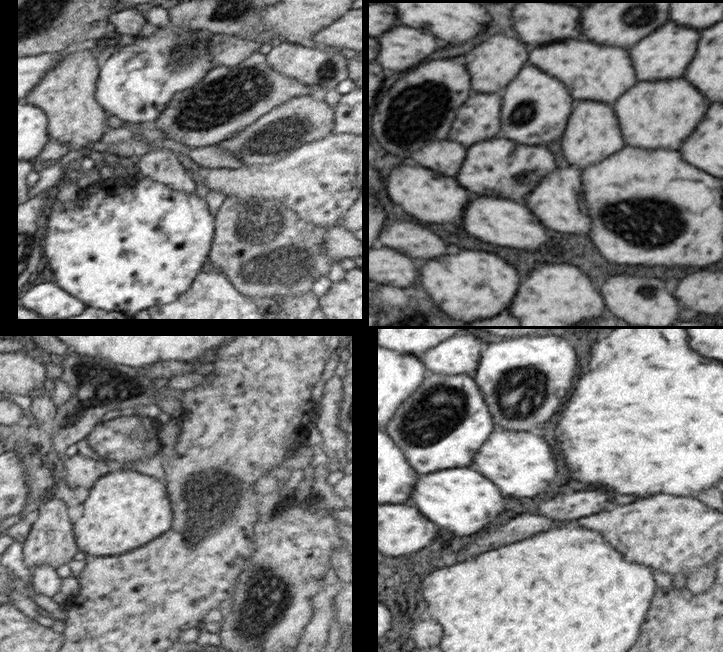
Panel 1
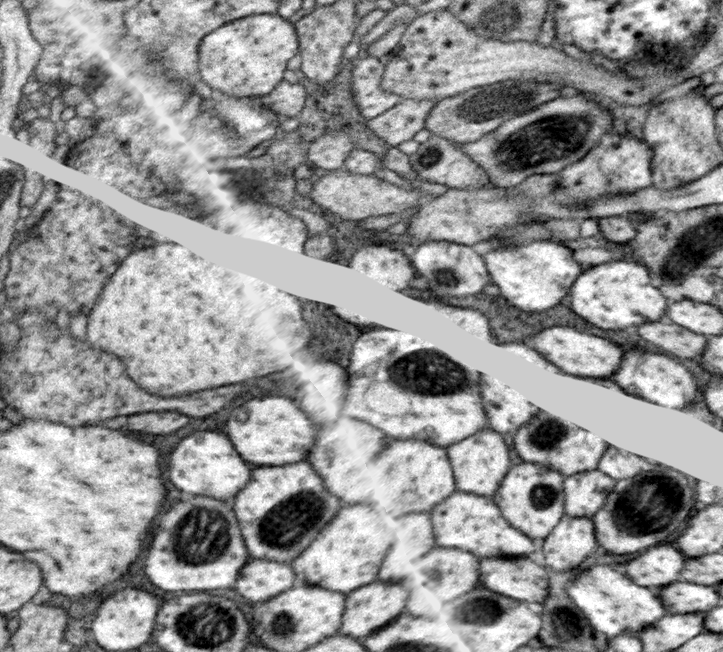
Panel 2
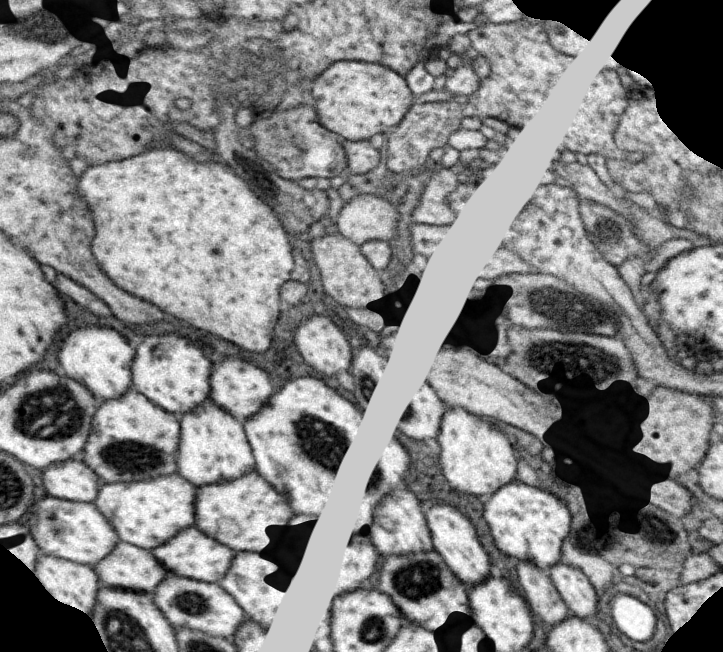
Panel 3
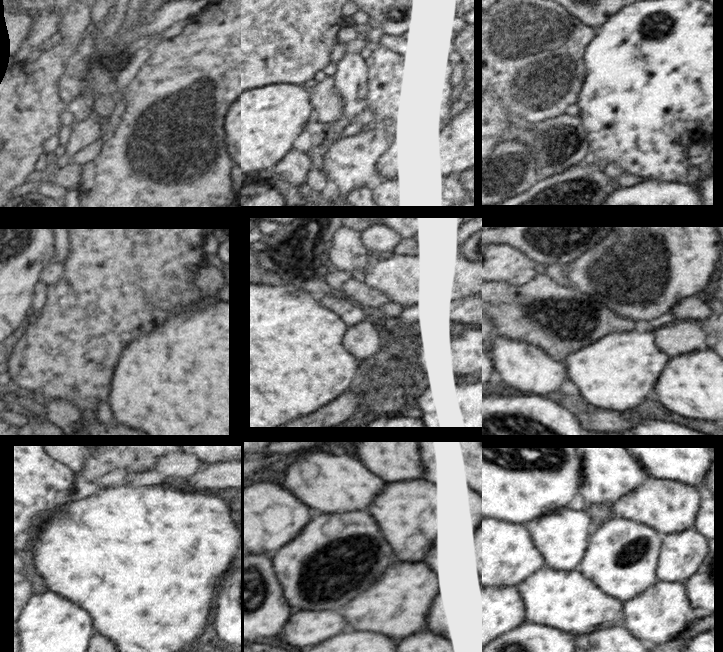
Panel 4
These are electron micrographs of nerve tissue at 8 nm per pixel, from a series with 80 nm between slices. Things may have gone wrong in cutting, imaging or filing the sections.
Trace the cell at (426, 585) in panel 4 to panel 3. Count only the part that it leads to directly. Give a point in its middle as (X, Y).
(150, 514)

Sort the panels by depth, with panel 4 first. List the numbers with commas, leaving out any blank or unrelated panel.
4, 1, 2, 3

